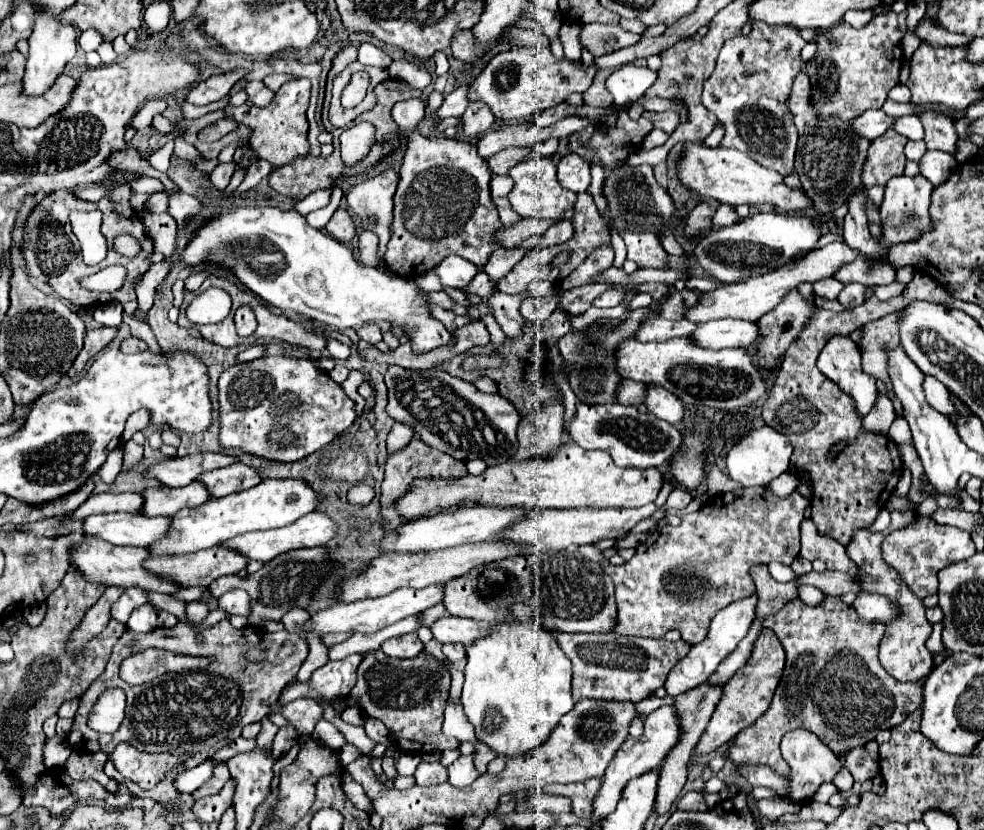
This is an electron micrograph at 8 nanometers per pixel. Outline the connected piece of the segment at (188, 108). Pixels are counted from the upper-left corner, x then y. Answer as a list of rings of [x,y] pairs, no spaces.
[[[229,95],[227,97],[223,97],[223,99],[219,99],[219,101],[215,101],[215,103],[211,103],[204,106],[196,106],[187,101],[182,104],[182,113],[183,117],[187,119],[196,119],[207,113],[225,109],[229,105]]]

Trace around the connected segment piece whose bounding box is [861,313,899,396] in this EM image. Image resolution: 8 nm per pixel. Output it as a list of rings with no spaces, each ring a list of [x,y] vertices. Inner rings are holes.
[[[895,313],[873,321],[871,325],[861,327],[861,357],[863,357],[863,371],[879,381],[885,383],[890,396],[894,396],[892,384],[889,379],[889,355],[883,345],[893,347],[899,345],[899,333],[895,327]]]

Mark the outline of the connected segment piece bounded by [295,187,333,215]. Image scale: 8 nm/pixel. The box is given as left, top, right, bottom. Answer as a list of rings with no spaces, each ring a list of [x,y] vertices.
[[[333,187],[313,191],[311,195],[307,195],[305,199],[301,199],[301,201],[295,205],[295,211],[301,211],[303,215],[309,215],[311,211],[317,211],[317,209],[329,205],[329,201],[331,201],[331,191],[333,191]]]

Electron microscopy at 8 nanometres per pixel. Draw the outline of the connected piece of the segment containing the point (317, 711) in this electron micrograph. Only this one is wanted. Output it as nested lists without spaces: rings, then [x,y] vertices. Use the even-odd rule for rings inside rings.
[[[299,699],[295,703],[291,703],[291,707],[283,709],[283,715],[287,721],[293,721],[297,727],[299,737],[309,735],[315,729],[315,723],[319,719],[323,719],[323,705],[319,703],[311,703],[311,699]]]

